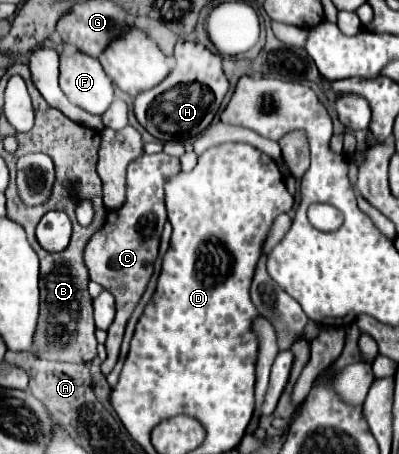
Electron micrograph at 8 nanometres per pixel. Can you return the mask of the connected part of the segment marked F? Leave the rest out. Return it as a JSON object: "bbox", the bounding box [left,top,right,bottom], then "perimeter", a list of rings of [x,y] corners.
{"bbox":[59,51,115,115],"perimeter":[[[81,51],[61,55],[59,85],[71,103],[93,115],[103,115],[115,99],[113,81],[105,75],[101,63]]]}

